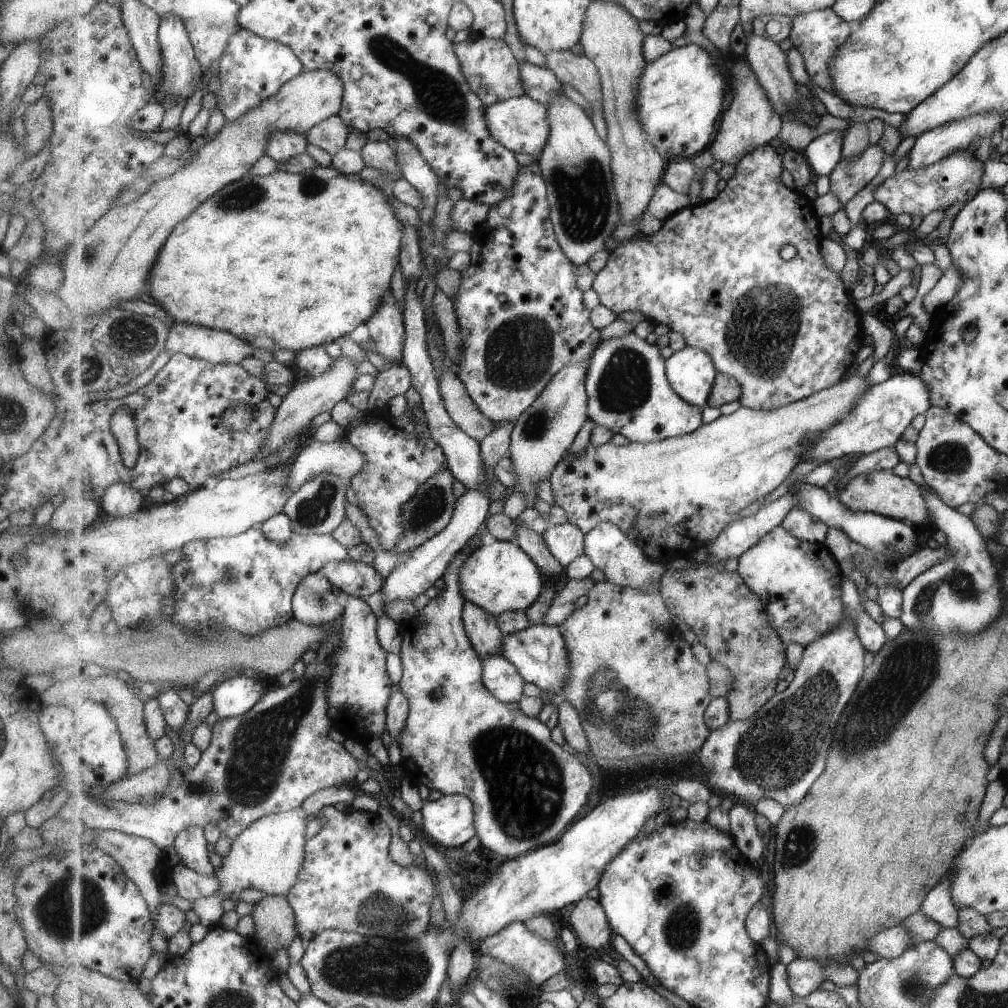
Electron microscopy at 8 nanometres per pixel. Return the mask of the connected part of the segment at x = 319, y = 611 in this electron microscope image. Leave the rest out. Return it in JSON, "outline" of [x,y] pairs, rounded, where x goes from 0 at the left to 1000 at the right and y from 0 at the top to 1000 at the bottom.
{"outline":[[[320,567],[307,569],[291,593],[292,612],[309,621],[333,619],[341,605],[334,591]]]}

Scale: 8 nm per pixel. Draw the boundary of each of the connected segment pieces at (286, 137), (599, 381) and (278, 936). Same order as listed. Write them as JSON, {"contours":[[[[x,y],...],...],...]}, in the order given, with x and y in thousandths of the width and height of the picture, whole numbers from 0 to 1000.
{"contours":[[[[271,129],[265,141],[265,154],[276,161],[285,161],[287,157],[302,153],[305,149],[306,136],[289,129]]],[[[630,329],[622,333],[600,336],[591,346],[586,357],[584,373],[582,373],[582,388],[584,391],[584,416],[592,422],[604,425],[609,431],[618,432],[626,439],[646,439],[690,429],[697,422],[697,407],[693,403],[684,401],[668,386],[663,377],[661,357],[654,343],[644,341],[634,335]]],[[[264,888],[251,898],[250,911],[254,917],[253,930],[268,947],[287,941],[297,929],[294,906],[284,889]]]]}

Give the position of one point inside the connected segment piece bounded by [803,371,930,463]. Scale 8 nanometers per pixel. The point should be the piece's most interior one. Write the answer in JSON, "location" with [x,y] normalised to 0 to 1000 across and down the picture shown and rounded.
{"location":[870,418]}

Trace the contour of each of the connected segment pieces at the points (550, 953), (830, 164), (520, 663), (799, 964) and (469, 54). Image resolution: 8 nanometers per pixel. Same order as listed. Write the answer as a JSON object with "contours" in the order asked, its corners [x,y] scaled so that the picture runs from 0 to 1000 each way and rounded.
{"contours":[[[[509,915],[495,927],[485,929],[472,938],[472,942],[475,948],[487,948],[491,952],[501,954],[503,958],[509,958],[515,966],[521,966],[532,979],[536,979],[563,959],[563,947],[557,946],[553,937],[547,937],[543,931],[527,925],[521,916],[517,915]]],[[[826,129],[805,141],[797,153],[812,175],[824,175],[836,158],[837,133]]],[[[528,619],[522,625],[510,629],[499,628],[499,647],[508,659],[513,661],[523,678],[532,680],[537,685],[545,685],[559,689],[559,677],[564,673],[564,649],[559,635],[559,629],[552,620]]],[[[792,947],[782,956],[782,966],[787,985],[795,990],[800,990],[813,981],[816,973],[821,970],[818,956],[814,956],[813,952]]],[[[467,32],[459,42],[450,44],[450,48],[465,85],[477,97],[480,104],[487,105],[495,99],[504,99],[522,93],[517,79],[516,62],[509,56],[509,50],[500,40],[489,40]]]]}

